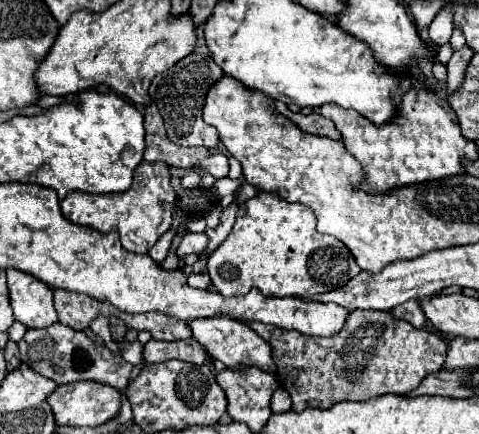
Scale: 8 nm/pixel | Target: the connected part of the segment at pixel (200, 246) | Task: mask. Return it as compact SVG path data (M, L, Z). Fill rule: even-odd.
M187 233L181 239L179 247L175 249L175 255L177 255L177 259L183 259L191 253L201 253L205 249L205 245L207 245L207 235L205 233Z

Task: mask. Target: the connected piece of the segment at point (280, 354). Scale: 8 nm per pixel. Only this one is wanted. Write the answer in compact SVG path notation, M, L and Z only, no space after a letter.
M351 311L343 331L333 335L331 339L307 339L307 335L299 335L299 331L283 331L283 327L271 327L265 323L247 323L259 337L263 337L273 351L275 361L275 377L279 385L291 395L293 409L305 411L311 407L329 409L339 401L367 401L371 397L395 393L405 395L413 391L421 379L429 373L435 373L443 367L447 357L447 345L441 337L431 331L415 329L411 323L395 319L389 311Z

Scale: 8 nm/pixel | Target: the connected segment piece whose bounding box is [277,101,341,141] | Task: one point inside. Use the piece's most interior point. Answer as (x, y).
(315, 124)

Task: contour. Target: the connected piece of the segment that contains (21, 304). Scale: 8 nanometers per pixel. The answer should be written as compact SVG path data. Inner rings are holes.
M7 271L9 299L15 319L25 327L49 327L57 321L53 291L43 281L23 271Z

